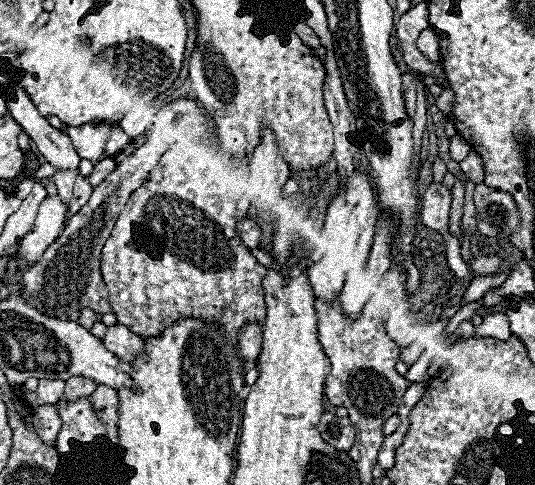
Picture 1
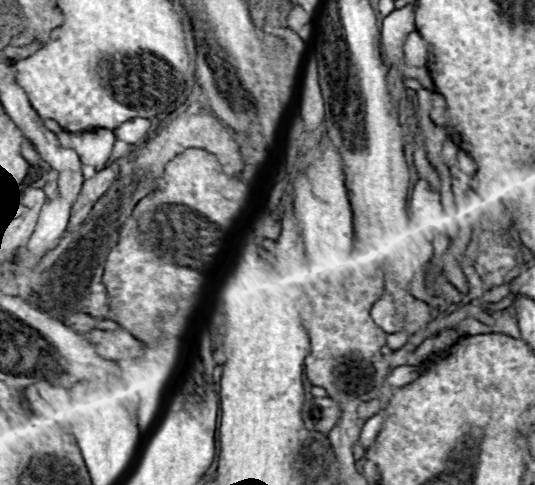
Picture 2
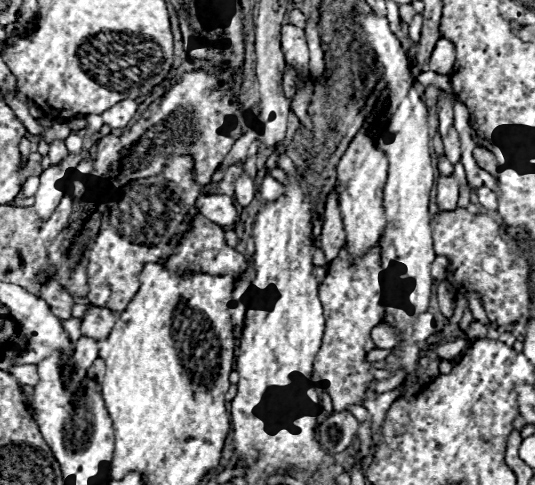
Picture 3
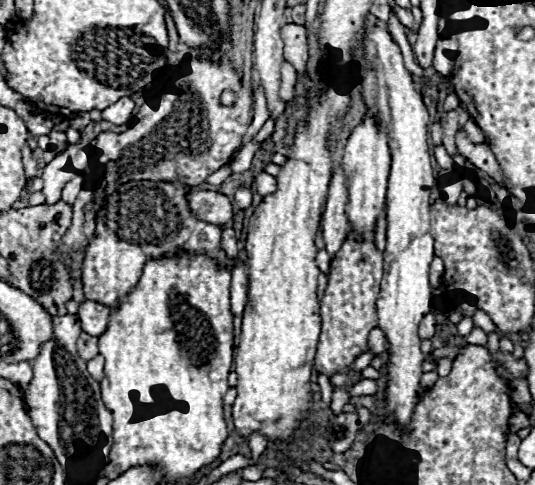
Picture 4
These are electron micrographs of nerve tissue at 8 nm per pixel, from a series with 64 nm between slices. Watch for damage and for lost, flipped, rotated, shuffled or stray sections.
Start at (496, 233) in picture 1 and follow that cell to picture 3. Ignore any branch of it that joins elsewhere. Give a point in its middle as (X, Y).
(489, 201)

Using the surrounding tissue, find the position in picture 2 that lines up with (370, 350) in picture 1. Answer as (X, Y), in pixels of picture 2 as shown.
(355, 333)

